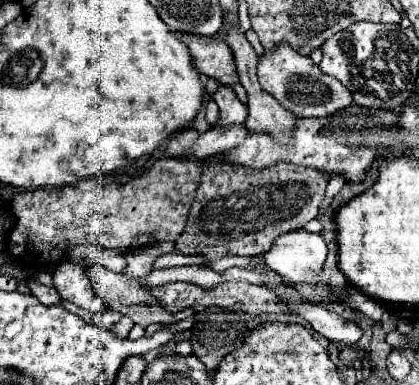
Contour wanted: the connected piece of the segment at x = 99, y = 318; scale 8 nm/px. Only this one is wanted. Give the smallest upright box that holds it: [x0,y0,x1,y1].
[92,310,119,330]

